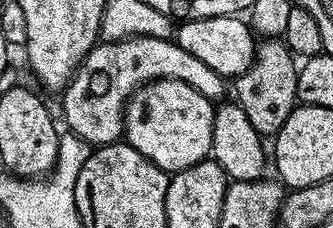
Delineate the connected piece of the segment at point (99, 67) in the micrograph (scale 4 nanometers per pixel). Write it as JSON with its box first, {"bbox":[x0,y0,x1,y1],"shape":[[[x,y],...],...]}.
{"bbox":[62,38,225,148],"shape":[[[123,38],[120,42],[101,41],[83,58],[72,75],[71,82],[62,91],[63,125],[93,148],[121,141],[124,132],[124,107],[129,98],[147,82],[156,82],[159,78],[182,80],[202,92],[202,96],[213,100],[225,97],[225,79],[207,64],[202,64],[202,60],[190,56],[190,52],[186,52],[186,48],[179,46],[175,40]]]}

